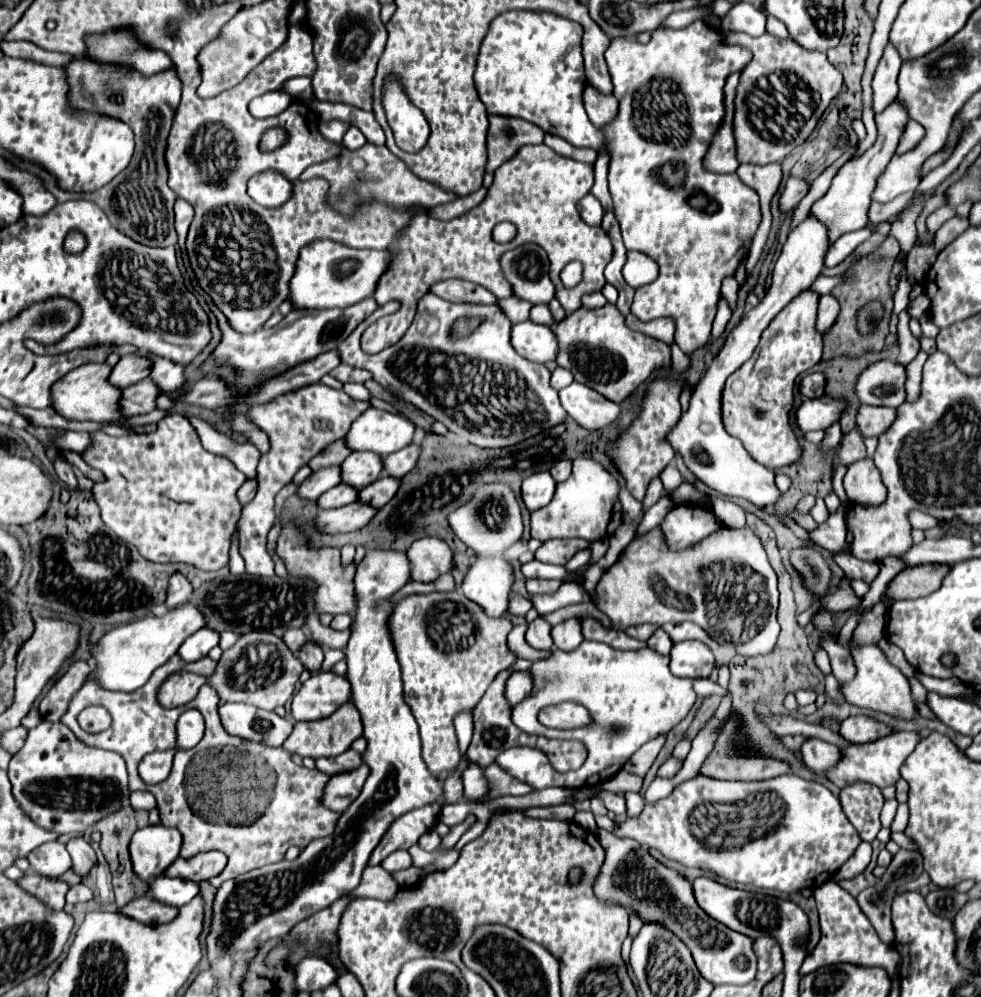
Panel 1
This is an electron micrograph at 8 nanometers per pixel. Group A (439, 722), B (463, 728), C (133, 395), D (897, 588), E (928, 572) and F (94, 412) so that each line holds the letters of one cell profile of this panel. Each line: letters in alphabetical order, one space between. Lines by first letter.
A
B
C
D E
F

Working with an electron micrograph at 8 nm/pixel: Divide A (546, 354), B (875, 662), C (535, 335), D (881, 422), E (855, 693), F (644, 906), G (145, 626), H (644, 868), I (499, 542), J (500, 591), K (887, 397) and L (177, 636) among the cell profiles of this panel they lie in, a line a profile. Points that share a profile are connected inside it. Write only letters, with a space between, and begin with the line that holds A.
A C
B E
D
F H
G L
I J
K

